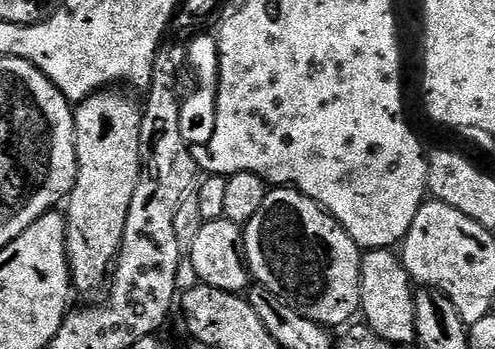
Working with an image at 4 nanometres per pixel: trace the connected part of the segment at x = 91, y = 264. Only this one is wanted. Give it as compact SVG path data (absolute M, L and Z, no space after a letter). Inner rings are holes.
M102 89L76 104L73 113L75 141L77 142L77 180L67 200L67 253L69 274L74 288L97 291L106 286L127 225L127 209L131 197L141 180L141 112L133 99L128 99L121 89Z

